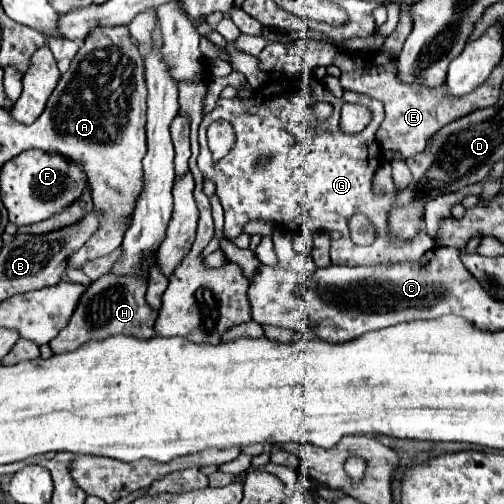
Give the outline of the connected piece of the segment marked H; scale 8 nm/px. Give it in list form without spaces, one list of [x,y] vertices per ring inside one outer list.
[[[137,274],[101,276],[99,280],[91,282],[91,286],[79,298],[79,304],[77,304],[69,324],[49,342],[53,354],[77,350],[79,346],[83,346],[89,340],[105,340],[115,334],[125,334],[125,336],[133,336],[139,340],[151,338],[157,312],[153,312],[145,302],[147,284],[149,284],[149,280],[137,278]]]

